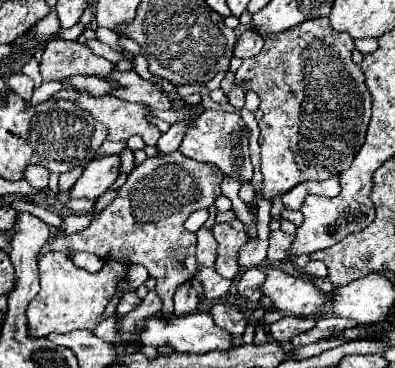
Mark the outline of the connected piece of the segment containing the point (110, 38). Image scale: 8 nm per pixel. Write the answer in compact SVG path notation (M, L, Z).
M99 27L96 31L97 39L102 43L110 46L117 52L122 52L125 56L128 54L124 49L119 45L119 36L112 30L104 27Z

